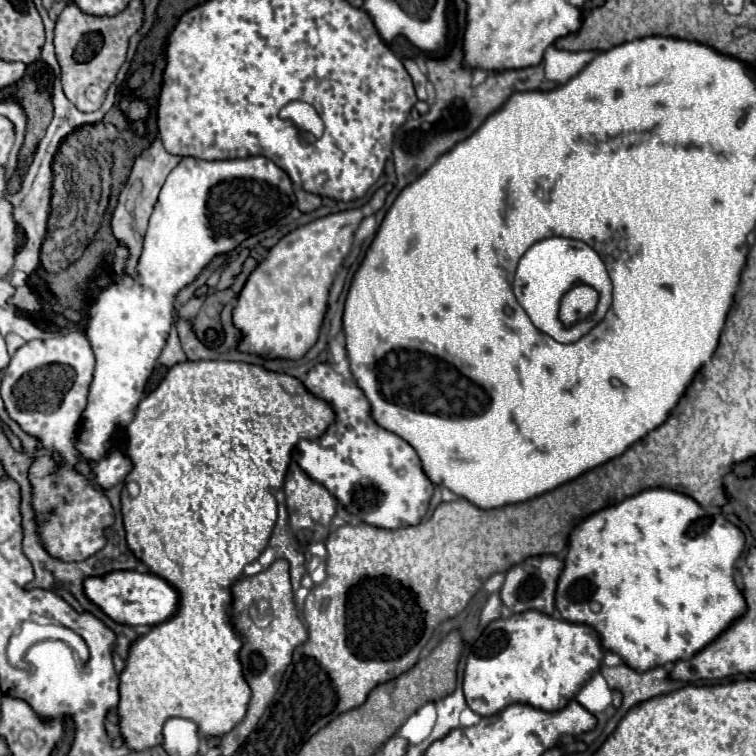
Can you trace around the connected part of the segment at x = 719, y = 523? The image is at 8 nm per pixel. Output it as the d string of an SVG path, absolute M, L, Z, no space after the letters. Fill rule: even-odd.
M665 488L643 490L637 496L625 498L617 506L609 506L609 508L603 508L603 510L591 514L579 526L573 528L573 532L569 536L569 550L567 550L565 560L563 560L565 566L563 566L563 572L559 576L557 590L555 590L555 608L561 612L561 616L565 620L587 624L587 626L595 628L597 634L601 636L601 646L607 652L619 654L623 658L623 662L637 672L645 672L645 670L651 670L655 666L663 666L667 662L689 660L693 654L697 654L709 642L713 642L733 620L737 620L745 612L745 598L733 580L735 560L741 556L743 544L745 544L743 534L731 522L727 522L719 512L707 514L693 498L679 494L679 492L673 492L673 490L665 490Z

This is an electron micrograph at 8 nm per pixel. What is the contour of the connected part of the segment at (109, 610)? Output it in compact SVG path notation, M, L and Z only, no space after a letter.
M115 570L105 576L87 576L83 580L83 592L111 620L127 626L137 626L137 624L155 626L173 616L179 602L177 592L163 578L137 570Z

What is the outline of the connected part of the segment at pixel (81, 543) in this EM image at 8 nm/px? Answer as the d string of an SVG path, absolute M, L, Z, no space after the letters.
M49 458L33 462L29 478L33 482L33 506L41 524L41 538L49 554L65 562L77 562L93 556L105 546L103 530L113 524L113 508L101 490L69 468L55 470Z

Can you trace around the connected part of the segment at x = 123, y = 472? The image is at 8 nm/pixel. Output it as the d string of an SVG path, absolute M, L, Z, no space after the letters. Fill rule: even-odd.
M117 446L109 452L109 456L105 460L99 462L91 462L93 470L97 472L97 480L95 484L101 488L111 488L117 482L123 482L123 478L127 476L131 464L129 458L125 456L123 450L119 450Z

